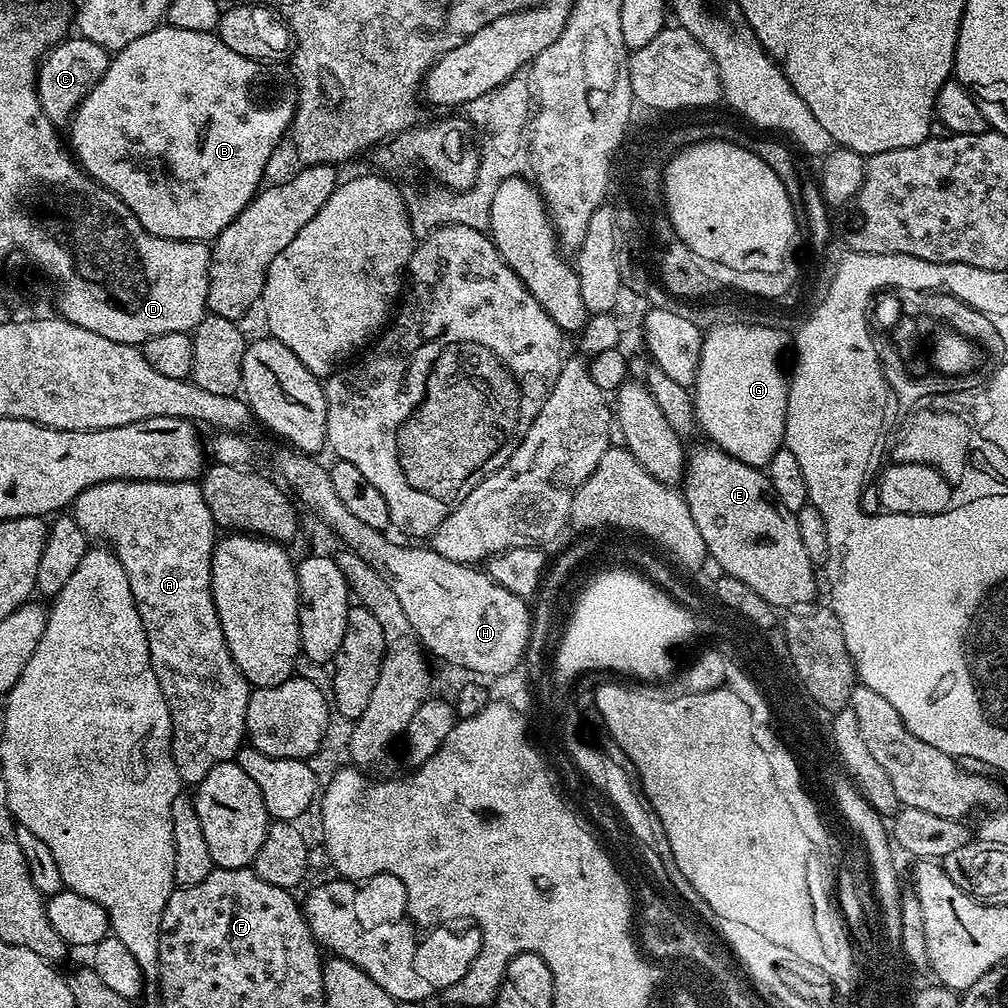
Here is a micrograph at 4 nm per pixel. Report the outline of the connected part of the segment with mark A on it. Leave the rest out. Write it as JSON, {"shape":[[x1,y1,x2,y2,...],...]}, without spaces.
{"shape":[[107,480,82,490,71,502,70,515,93,541,107,542,118,562,122,562,122,570,126,570,130,594,134,594,134,606,146,630,150,662,172,715,174,766,178,766,185,785,198,785,214,766,235,761,236,753,245,743,243,720,250,691,248,679,226,646,214,610,212,555,218,527,200,485,191,480]]}

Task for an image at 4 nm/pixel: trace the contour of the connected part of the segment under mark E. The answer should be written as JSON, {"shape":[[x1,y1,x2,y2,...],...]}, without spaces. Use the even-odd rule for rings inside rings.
{"shape":[[707,446,708,448,696,448,687,453,686,471,682,481,682,495,688,504,690,514,694,518,694,526,698,526,698,531,702,533,702,542,706,542,706,550,710,557,711,563,716,563,720,567,719,571,725,576,733,576,742,582,746,582,746,586,750,586,750,590,754,590,754,594,762,594,762,598,766,598,766,602,770,602,773,608,777,610,788,610,793,604,813,603,816,597,816,572,817,565,813,564,810,554,806,554,806,546,802,546,802,537,798,534,798,522,795,515,787,510,776,501,774,494,774,486,770,486,767,471,751,468,746,462,738,462,738,458,734,458,730,454,726,454,718,447]]}

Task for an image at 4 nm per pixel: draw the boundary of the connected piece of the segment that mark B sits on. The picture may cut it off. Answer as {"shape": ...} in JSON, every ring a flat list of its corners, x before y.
{"shape":[[161,26,150,30,150,34,142,34,142,38,134,38,130,46,115,53,108,61,106,74,90,90,90,94,81,102,79,110,70,121,72,140,70,148,79,165,104,188,108,188,126,206,130,206,138,222,150,234,158,234,167,240,202,240,215,241,242,210,256,197,265,183,264,171,280,144,280,139,285,139,289,131,293,116,288,108,256,108,252,104,252,96,248,96,248,84,252,84,252,76,256,76,256,68,252,68,252,60,242,54,234,54,226,42,222,42,216,32,199,32,198,30,178,30,171,26]]}

